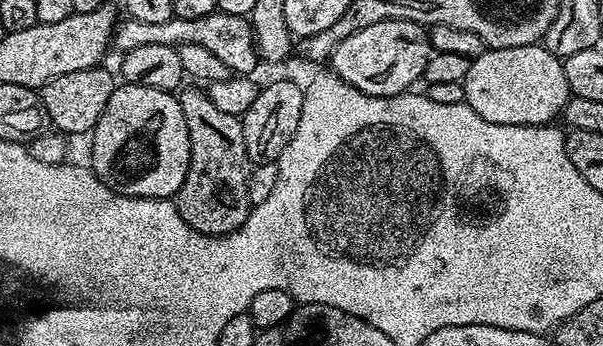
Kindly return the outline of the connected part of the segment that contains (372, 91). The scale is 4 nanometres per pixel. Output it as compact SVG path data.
M391 19L390 21L378 21L378 25L366 25L366 29L358 29L338 49L334 49L330 60L331 70L338 77L342 77L350 85L354 85L362 93L367 95L402 95L417 82L421 82L428 59L433 55L432 44L428 42L427 30L421 24L414 21L402 21Z

